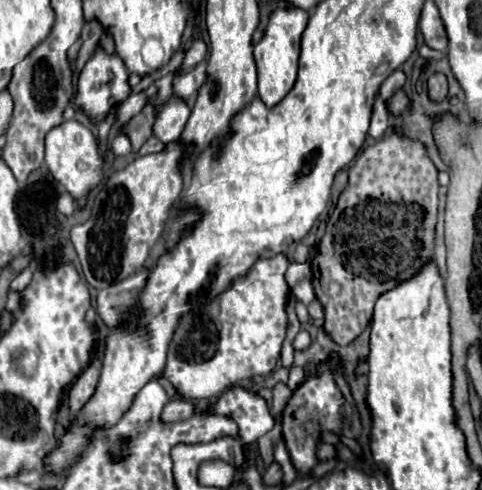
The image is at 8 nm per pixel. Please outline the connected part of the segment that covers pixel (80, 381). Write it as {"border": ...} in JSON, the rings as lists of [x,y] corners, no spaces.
{"border":[[[92,365],[76,379],[76,383],[70,389],[70,411],[72,413],[78,413],[90,401],[90,397],[96,393],[98,379],[100,379],[100,371]]]}

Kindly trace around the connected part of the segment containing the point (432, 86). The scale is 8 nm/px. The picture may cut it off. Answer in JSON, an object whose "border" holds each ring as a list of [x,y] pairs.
{"border":[[[434,73],[428,79],[428,95],[432,101],[444,101],[448,97],[448,81],[442,73]]]}

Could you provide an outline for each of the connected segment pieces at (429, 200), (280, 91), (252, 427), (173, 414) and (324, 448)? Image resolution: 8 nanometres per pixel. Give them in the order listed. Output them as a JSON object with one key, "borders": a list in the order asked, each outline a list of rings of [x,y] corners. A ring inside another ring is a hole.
{"borders":[[[[390,133],[386,135],[384,139],[376,141],[374,145],[370,145],[368,149],[364,149],[354,165],[350,167],[348,171],[348,187],[342,191],[338,203],[336,203],[336,209],[334,213],[330,215],[328,219],[328,225],[326,225],[326,235],[322,237],[320,245],[318,245],[318,253],[316,253],[316,259],[312,259],[312,283],[314,283],[314,289],[316,289],[316,297],[318,301],[322,303],[324,307],[324,317],[326,317],[326,331],[330,335],[330,339],[334,343],[350,343],[356,335],[360,335],[366,325],[370,323],[372,319],[372,309],[374,309],[374,303],[376,299],[386,291],[386,289],[394,289],[396,285],[400,285],[402,281],[406,279],[412,279],[414,275],[418,275],[418,271],[430,263],[434,259],[434,247],[436,247],[436,221],[438,221],[438,189],[440,189],[440,183],[438,183],[438,169],[436,165],[432,163],[432,159],[428,157],[428,151],[424,147],[424,143],[420,141],[414,141],[410,137],[404,137],[404,135],[398,135],[398,133]]],[[[296,7],[290,9],[276,9],[270,15],[270,23],[262,41],[254,47],[254,59],[258,67],[258,97],[262,103],[272,109],[278,105],[294,87],[296,73],[298,73],[298,57],[300,57],[300,39],[308,23],[308,13]]],[[[234,387],[226,391],[212,407],[212,413],[232,417],[240,427],[240,439],[244,443],[254,443],[260,435],[272,431],[275,425],[266,401],[246,389]]],[[[176,397],[172,399],[166,407],[164,407],[164,421],[184,421],[188,417],[194,415],[194,403],[190,399],[184,399],[184,397]]],[[[319,442],[316,449],[316,456],[320,462],[333,459],[336,456],[334,445]]]]}

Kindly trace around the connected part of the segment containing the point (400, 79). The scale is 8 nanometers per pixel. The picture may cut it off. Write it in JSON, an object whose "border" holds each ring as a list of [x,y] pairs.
{"border":[[[396,69],[386,81],[384,81],[384,85],[380,87],[380,93],[378,93],[378,101],[386,101],[388,97],[392,97],[402,85],[406,83],[406,73],[402,71],[402,69]]]}

